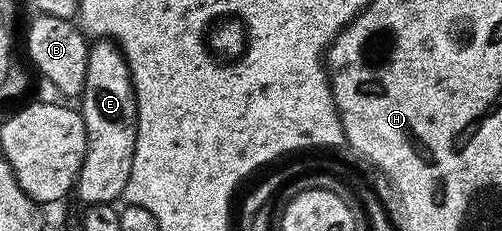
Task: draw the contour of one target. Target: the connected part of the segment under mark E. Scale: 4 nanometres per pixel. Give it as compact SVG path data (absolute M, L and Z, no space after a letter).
M95 41L87 52L87 77L81 96L81 114L85 133L87 134L87 153L83 168L79 170L79 180L75 182L74 198L79 198L83 205L92 207L102 203L114 204L115 198L123 195L125 185L129 181L129 173L133 169L133 153L137 141L137 97L135 86L131 80L131 70L125 61L123 52L110 41Z

